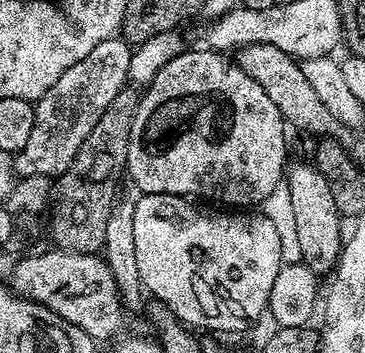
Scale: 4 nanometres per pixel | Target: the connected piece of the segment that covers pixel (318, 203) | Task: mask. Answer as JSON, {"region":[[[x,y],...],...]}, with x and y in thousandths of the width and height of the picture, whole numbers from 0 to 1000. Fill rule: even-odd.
{"region":[[[852,456],[789,470],[781,484],[781,521],[797,572],[795,601],[811,626],[825,739],[847,765],[860,768],[866,782],[893,782],[915,771],[945,686],[942,623],[912,569],[912,535],[901,535],[901,513]]]}

